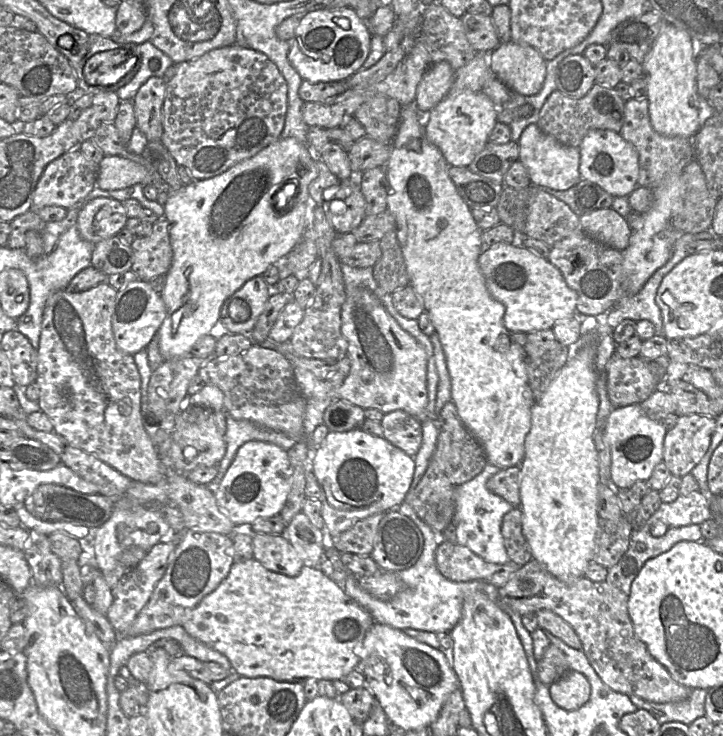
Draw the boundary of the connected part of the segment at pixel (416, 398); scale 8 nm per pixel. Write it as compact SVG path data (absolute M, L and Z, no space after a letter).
M366 288L348 290L341 320L347 356L351 360L349 375L340 387L330 388L325 380L317 378L309 370L293 366L295 382L303 397L307 401L344 399L363 409L378 409L384 415L403 410L422 422L428 419L428 362L426 352L417 340L401 328L382 302Z

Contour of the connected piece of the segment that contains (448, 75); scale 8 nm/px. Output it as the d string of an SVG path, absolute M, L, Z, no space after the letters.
M447 61L432 64L424 74L416 94L421 113L429 113L449 93L455 71Z

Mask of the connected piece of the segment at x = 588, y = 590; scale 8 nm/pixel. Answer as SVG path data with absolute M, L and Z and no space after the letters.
M532 559L521 566L502 588L498 588L498 595L502 604L506 604L521 617L546 609L563 618L579 637L582 651L595 672L614 691L655 703L681 701L689 696L691 688L673 680L666 668L650 655L645 644L636 636L628 613L629 596L607 581L592 582L582 577L574 582L563 582Z

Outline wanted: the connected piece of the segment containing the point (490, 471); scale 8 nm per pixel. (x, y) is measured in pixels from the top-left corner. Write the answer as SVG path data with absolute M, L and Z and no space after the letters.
M487 463L480 474L464 484L455 486L456 512L453 527L456 532L456 543L469 548L486 562L507 564L510 558L504 546L501 525L504 515L514 507L486 487L488 479L500 470L501 468Z

